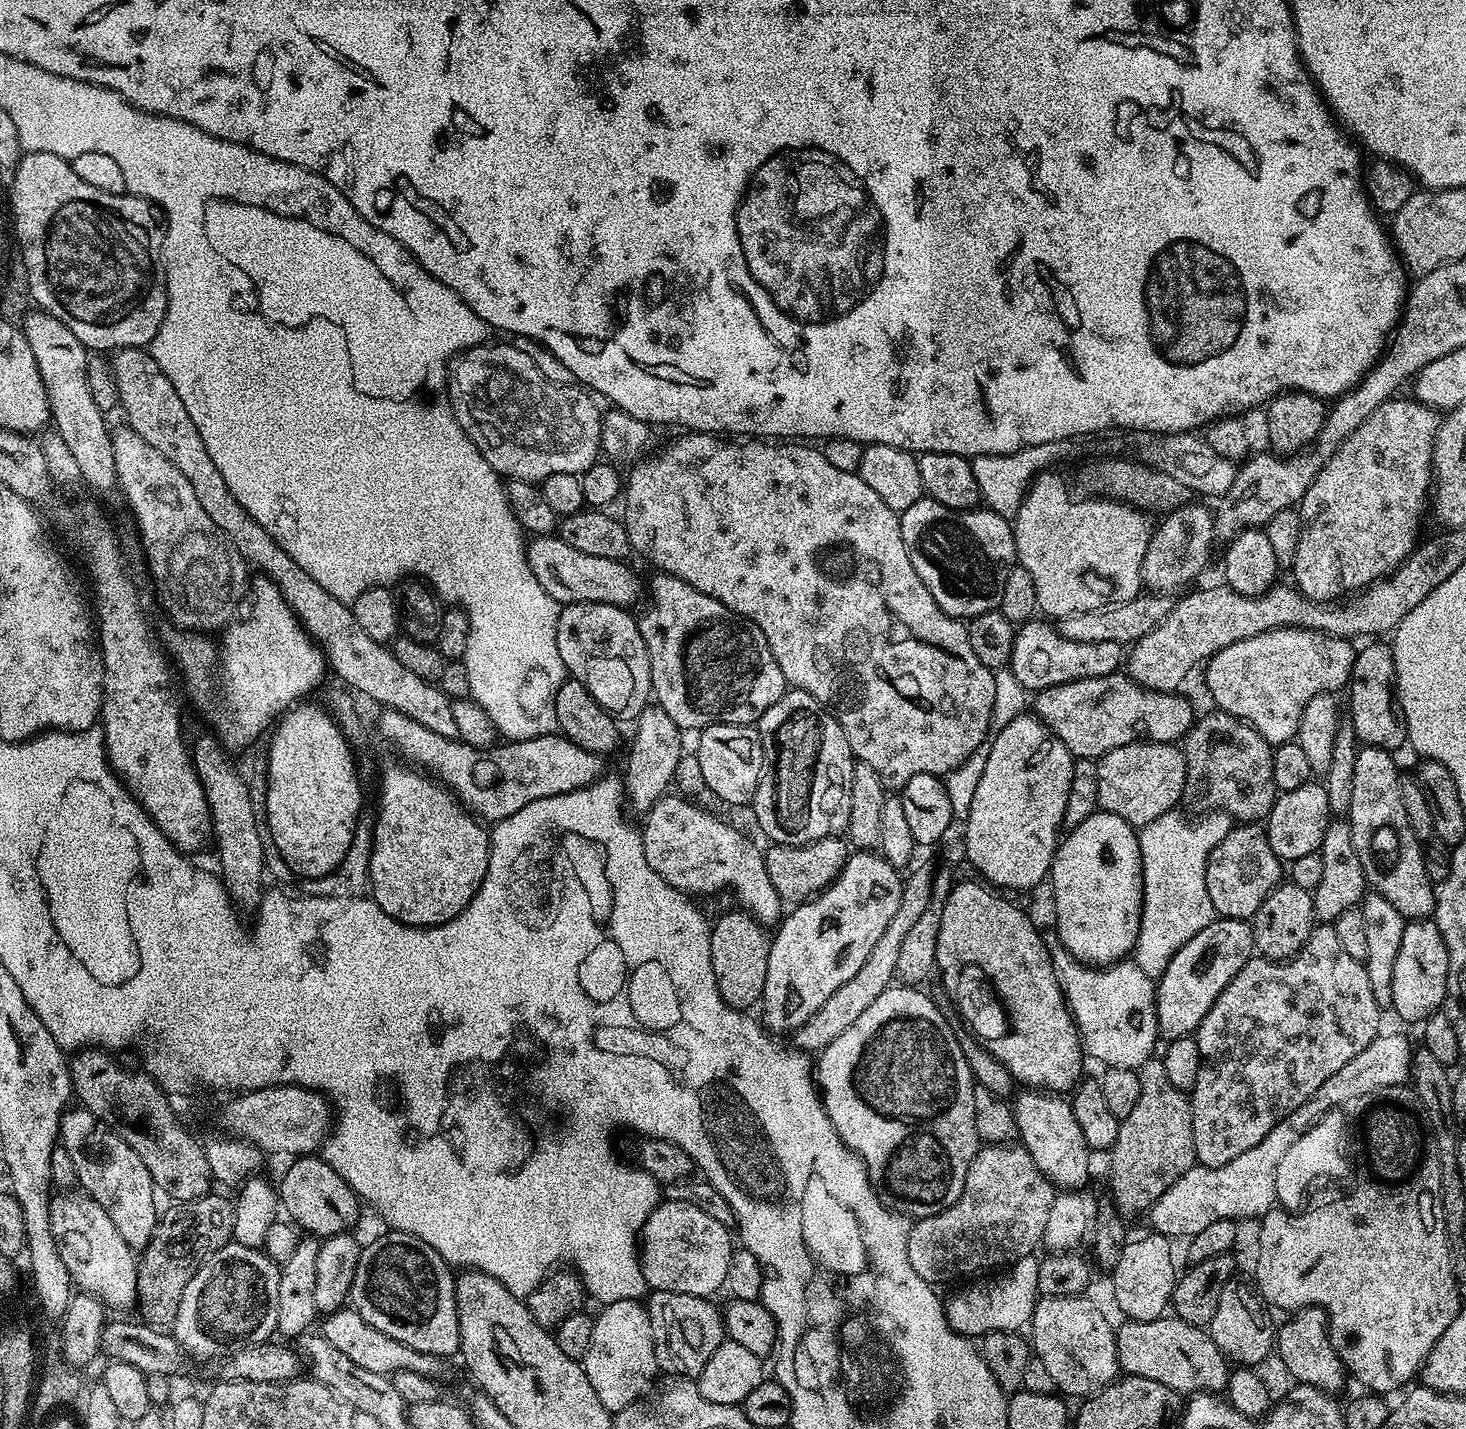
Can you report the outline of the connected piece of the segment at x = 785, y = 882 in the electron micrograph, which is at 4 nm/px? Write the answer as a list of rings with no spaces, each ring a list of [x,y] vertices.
[[[827,836],[809,844],[772,844],[769,849],[764,852],[766,874],[770,874],[770,882],[773,884],[774,890],[778,890],[781,901],[788,903],[789,900],[789,905],[792,906],[802,904],[824,891],[835,880],[850,855],[849,845],[840,836]]]

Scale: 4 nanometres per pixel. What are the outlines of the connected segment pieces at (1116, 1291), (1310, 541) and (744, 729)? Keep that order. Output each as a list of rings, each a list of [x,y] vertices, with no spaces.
[[[1159,1234],[1151,1235],[1141,1240],[1129,1239],[1122,1250],[1122,1258],[1118,1258],[1118,1266],[1110,1273],[1112,1296],[1128,1320],[1158,1320],[1169,1311],[1172,1302],[1172,1291],[1178,1279],[1176,1264],[1172,1261],[1173,1241]]]
[[[1393,398],[1382,402],[1382,406],[1378,406],[1378,410],[1374,410],[1374,414],[1370,414],[1370,418],[1366,418],[1366,422],[1362,422],[1362,426],[1358,426],[1358,430],[1354,430],[1354,434],[1350,434],[1350,438],[1346,438],[1346,442],[1342,442],[1340,449],[1324,462],[1322,470],[1316,476],[1316,481],[1310,486],[1310,490],[1306,490],[1304,497],[1300,499],[1298,505],[1300,537],[1298,538],[1298,546],[1294,554],[1294,562],[1290,566],[1290,572],[1292,572],[1293,578],[1296,579],[1294,581],[1295,587],[1309,600],[1336,602],[1349,594],[1355,594],[1367,588],[1369,584],[1373,584],[1376,580],[1383,580],[1384,577],[1395,571],[1405,558],[1416,549],[1417,543],[1421,539],[1420,527],[1424,524],[1424,511],[1429,511],[1430,508],[1430,489],[1434,484],[1432,451],[1436,446],[1438,412],[1435,408],[1429,408],[1415,398],[1400,399]]]
[[[709,724],[699,736],[696,764],[705,786],[724,804],[751,805],[764,757],[759,731],[747,724]]]

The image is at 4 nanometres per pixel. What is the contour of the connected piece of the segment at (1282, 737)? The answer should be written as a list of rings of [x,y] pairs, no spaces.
[[[1275,628],[1254,638],[1234,642],[1234,646],[1226,646],[1226,650],[1215,652],[1203,669],[1204,684],[1216,703],[1213,705],[1219,711],[1247,720],[1270,745],[1287,744],[1296,739],[1306,702],[1310,702],[1314,694],[1339,693],[1339,688],[1341,691],[1351,680],[1357,649],[1348,644],[1351,643],[1343,636],[1331,636],[1309,628]]]

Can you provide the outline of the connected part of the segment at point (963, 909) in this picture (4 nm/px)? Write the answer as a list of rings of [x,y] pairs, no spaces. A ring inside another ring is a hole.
[[[980,882],[957,883],[946,898],[936,947],[936,968],[944,983],[941,984],[943,991],[951,996],[962,1020],[964,1016],[967,1031],[990,1050],[1006,1070],[1010,1070],[1017,1085],[1024,1084],[1020,1086],[1048,1094],[1071,1093],[1085,1075],[1086,1053],[1080,1042],[1080,1031],[1076,1029],[1068,1003],[1064,1001],[1048,944],[1040,937],[1035,922],[1018,905],[995,896],[1000,895],[995,891],[987,890],[992,891]],[[984,980],[992,987],[989,996],[984,989]]]

